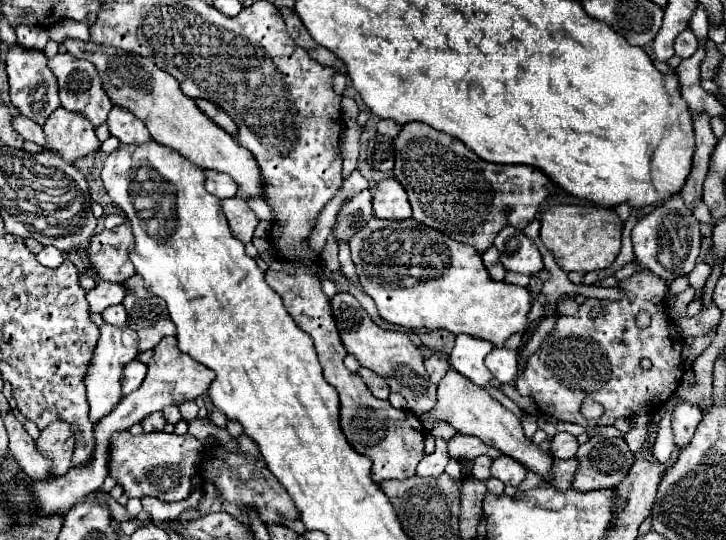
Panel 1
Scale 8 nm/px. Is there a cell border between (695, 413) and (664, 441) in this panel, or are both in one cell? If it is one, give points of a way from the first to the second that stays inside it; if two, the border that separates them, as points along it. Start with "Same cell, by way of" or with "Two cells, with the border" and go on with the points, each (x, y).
Two cells, with the border (674, 403), (675, 407), (672, 414), (672, 434), (675, 451)

